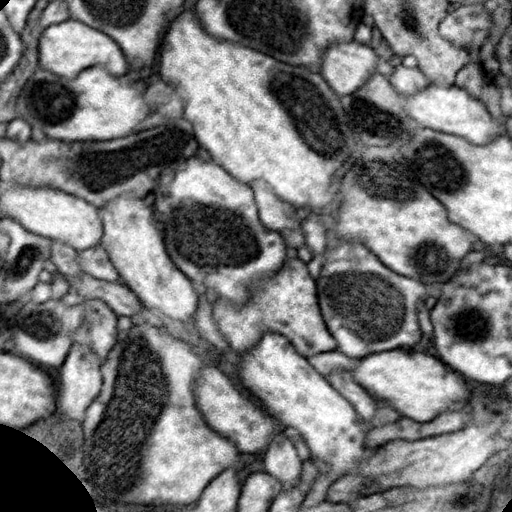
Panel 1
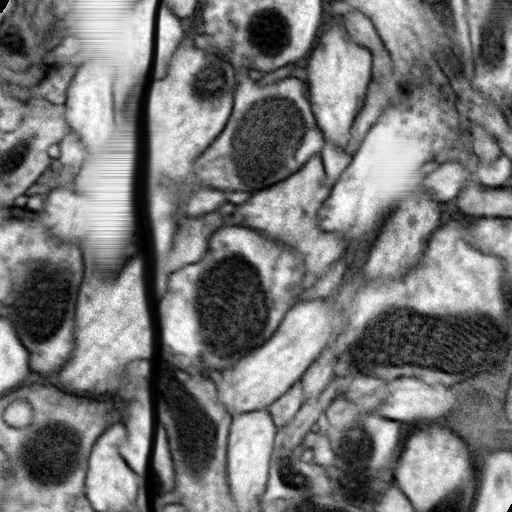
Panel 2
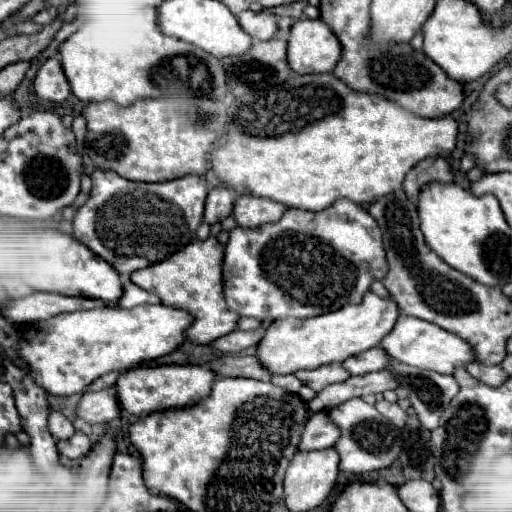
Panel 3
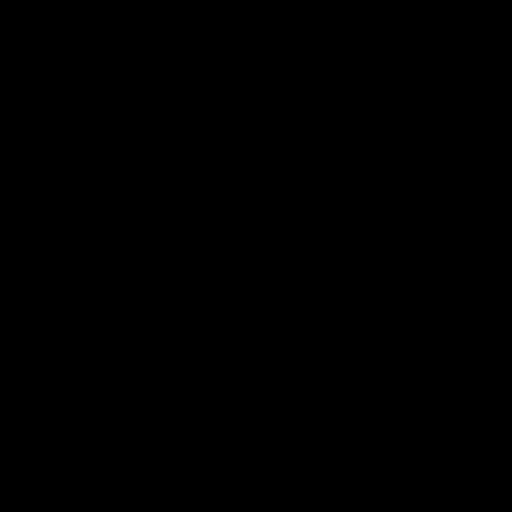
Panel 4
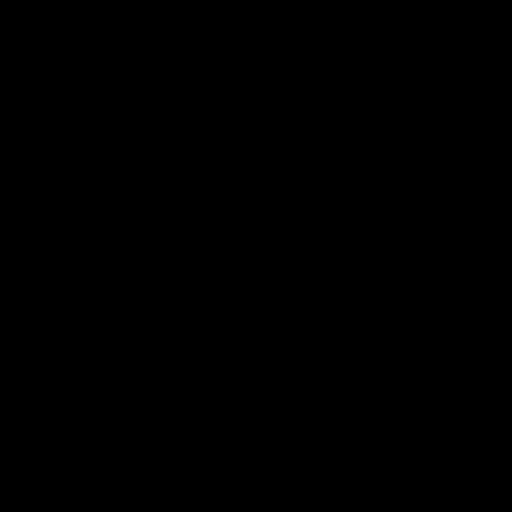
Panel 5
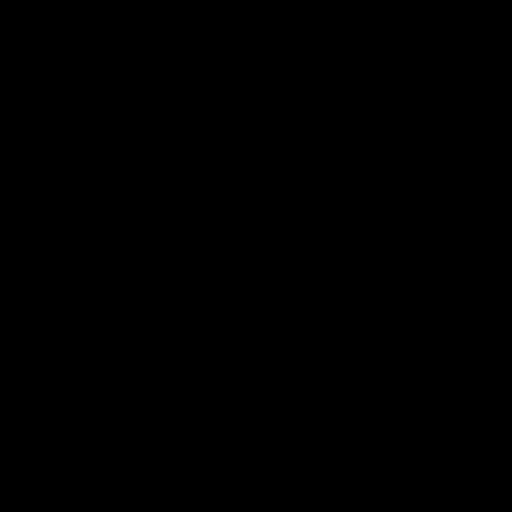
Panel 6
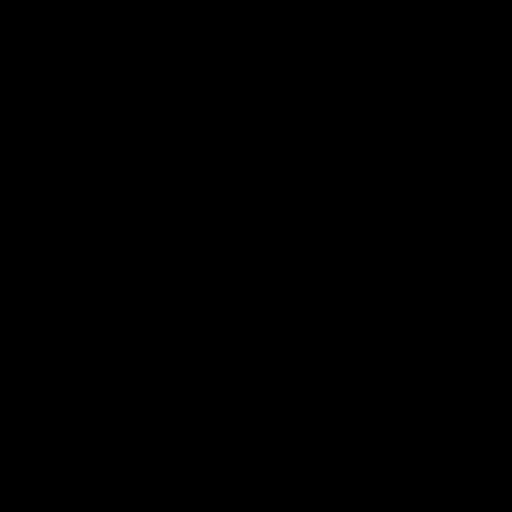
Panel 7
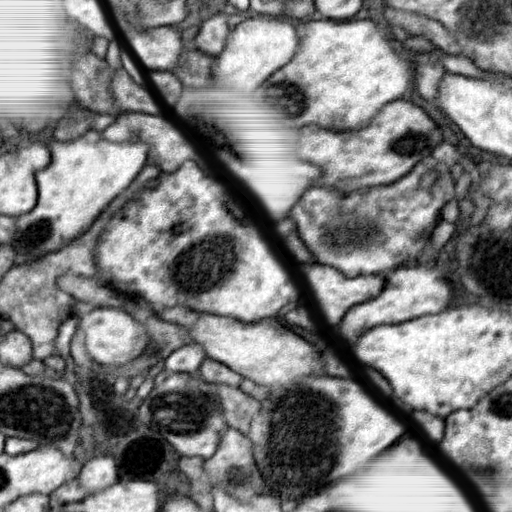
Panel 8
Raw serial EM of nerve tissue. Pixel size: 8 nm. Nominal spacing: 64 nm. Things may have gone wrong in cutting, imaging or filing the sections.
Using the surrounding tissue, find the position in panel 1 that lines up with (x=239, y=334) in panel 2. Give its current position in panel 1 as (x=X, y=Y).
(x=181, y=235)

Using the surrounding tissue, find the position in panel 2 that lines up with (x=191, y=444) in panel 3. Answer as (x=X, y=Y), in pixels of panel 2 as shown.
(x=440, y=279)

